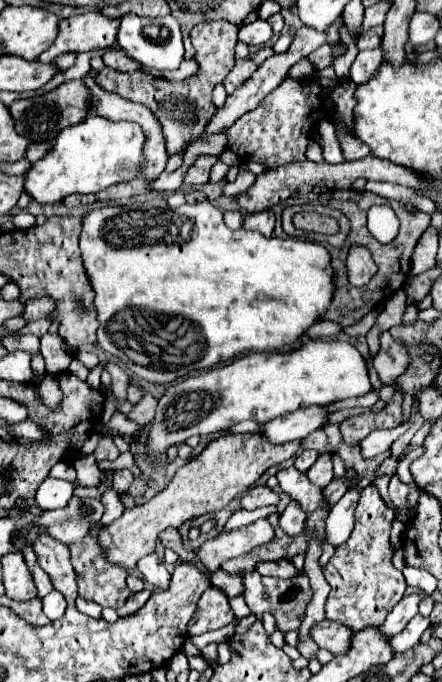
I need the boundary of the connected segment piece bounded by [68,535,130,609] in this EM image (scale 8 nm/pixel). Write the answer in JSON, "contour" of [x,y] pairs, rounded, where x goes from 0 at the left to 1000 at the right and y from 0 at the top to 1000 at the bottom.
{"contour":[[[199,784],[190,787],[190,793],[176,793],[172,799],[154,802],[163,811],[163,828],[181,875],[213,881],[231,890],[253,890],[253,893],[276,890],[281,881],[294,875],[294,867],[285,861],[285,843],[290,843],[285,834],[271,834],[271,828],[244,828],[244,823],[235,823],[235,805],[226,805],[226,796],[217,796],[213,784]]]}

